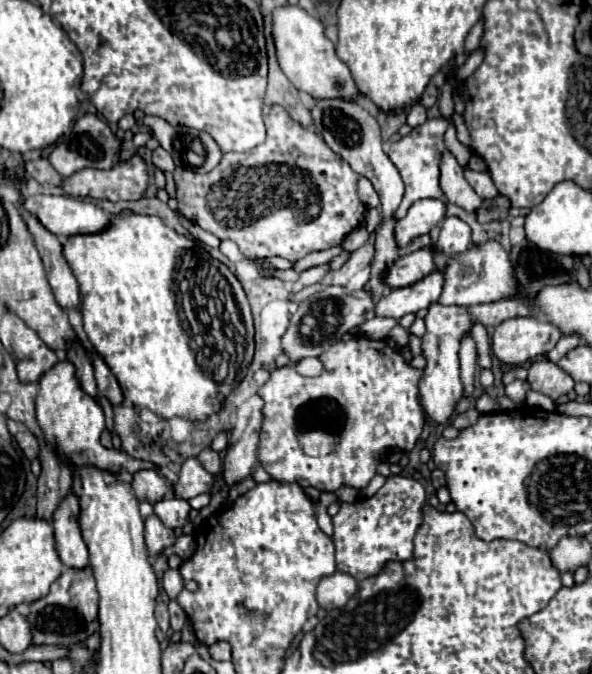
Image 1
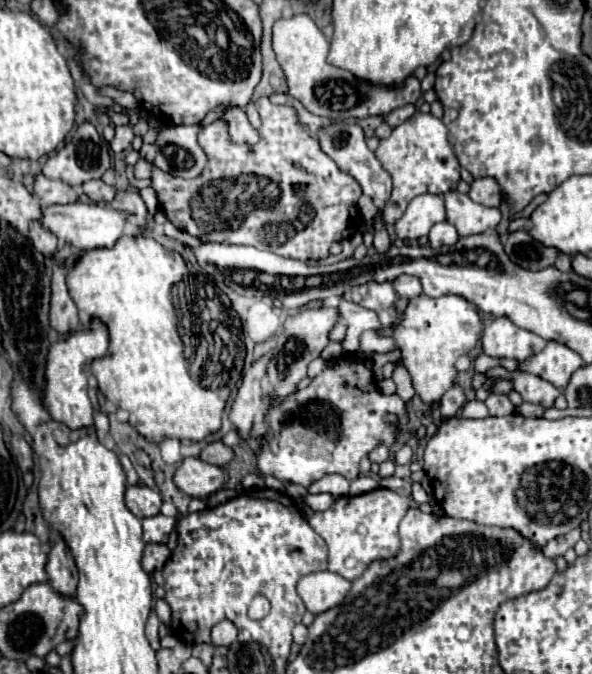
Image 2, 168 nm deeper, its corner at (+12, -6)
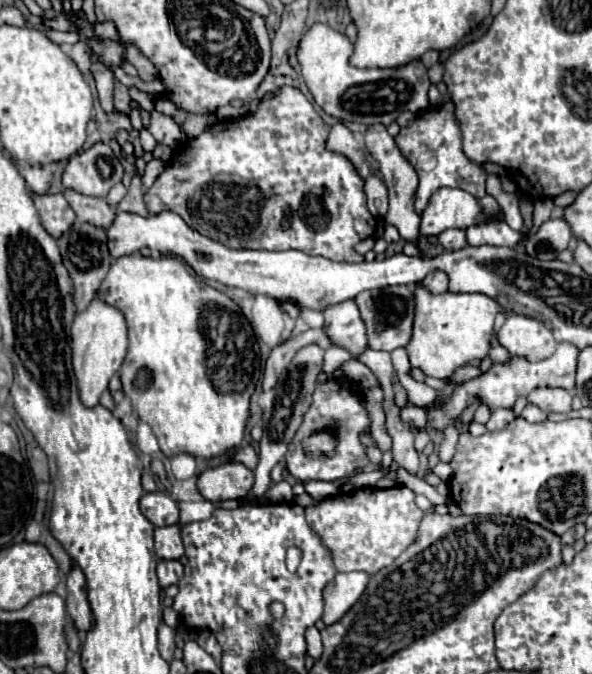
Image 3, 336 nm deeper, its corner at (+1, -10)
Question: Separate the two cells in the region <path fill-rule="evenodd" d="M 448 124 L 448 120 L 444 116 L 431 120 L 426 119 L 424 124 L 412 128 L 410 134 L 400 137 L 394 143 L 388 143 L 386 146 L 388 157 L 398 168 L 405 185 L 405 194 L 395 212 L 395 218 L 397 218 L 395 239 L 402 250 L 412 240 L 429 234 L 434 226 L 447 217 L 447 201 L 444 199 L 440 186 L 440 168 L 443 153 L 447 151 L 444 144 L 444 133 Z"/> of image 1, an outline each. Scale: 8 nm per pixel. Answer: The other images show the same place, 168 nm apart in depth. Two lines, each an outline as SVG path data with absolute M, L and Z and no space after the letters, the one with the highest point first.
M438 116L431 120L426 119L424 124L419 124L412 128L412 131L407 136L400 137L396 142L387 144L388 157L398 168L405 185L405 194L395 212L397 220L404 218L410 206L418 200L444 198L444 193L442 193L440 186L440 168L443 153L447 151L444 144L444 133L448 128L448 124L448 120L444 116Z
M424 198L414 202L406 216L397 220L396 243L403 250L412 240L429 234L444 217L447 217L447 201L444 198Z

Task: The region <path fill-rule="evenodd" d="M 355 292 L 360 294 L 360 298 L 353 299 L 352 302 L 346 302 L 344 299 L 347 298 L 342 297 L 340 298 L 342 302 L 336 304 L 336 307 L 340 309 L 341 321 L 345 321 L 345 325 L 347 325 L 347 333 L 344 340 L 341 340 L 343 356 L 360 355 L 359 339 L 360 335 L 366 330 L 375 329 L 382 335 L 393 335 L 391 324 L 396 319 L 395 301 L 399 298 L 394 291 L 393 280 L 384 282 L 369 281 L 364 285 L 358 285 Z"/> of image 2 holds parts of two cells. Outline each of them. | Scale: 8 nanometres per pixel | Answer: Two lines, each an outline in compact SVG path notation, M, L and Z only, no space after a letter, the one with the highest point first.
M393 280L369 281L364 285L358 285L355 292L360 294L360 298L356 298L357 304L371 309L380 318L381 327L378 332L385 336L392 336L391 324L396 319L395 301L399 298L394 291Z
M340 298L342 302L336 304L336 307L340 309L341 321L345 321L345 325L347 325L347 333L344 340L341 340L342 353L343 356L360 355L360 335L366 330L379 330L381 327L380 318L371 309L357 304L356 300L346 302L344 299L347 298Z

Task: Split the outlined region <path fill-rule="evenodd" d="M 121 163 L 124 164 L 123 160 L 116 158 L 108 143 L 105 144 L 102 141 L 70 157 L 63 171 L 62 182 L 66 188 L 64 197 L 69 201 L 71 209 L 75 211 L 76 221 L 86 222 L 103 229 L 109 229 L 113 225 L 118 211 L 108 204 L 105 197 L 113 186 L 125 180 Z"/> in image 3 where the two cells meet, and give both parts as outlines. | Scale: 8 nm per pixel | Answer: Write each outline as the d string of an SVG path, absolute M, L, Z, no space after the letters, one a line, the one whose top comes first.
M98 141L70 157L62 182L66 190L105 198L113 186L125 180L121 163L123 160L115 157L108 143Z
M73 190L64 191L64 197L75 211L76 221L86 222L103 229L109 229L118 213L104 197L86 196Z

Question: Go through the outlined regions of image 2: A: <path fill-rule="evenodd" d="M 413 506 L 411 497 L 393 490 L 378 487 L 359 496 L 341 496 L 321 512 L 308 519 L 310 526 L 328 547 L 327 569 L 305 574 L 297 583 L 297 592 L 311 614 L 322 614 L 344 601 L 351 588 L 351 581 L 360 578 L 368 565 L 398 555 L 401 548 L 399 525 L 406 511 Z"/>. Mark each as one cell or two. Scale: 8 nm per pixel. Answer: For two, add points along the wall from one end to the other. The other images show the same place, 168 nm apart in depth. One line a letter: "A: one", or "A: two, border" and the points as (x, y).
A: two, border (327, 568), (329, 571), (339, 573), (350, 581)

